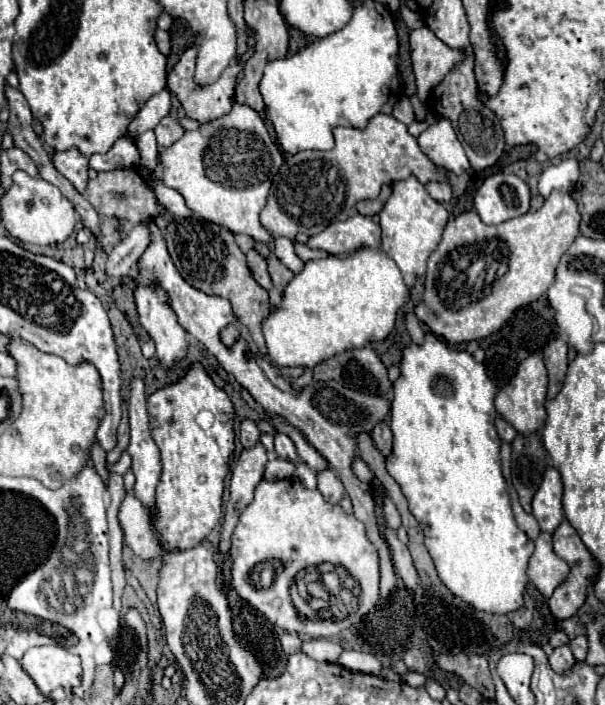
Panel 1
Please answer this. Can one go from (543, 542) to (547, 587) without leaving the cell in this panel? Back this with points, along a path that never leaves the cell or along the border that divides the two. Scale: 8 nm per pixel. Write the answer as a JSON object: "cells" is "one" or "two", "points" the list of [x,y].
{"cells":"one","points":[[547,565]]}

